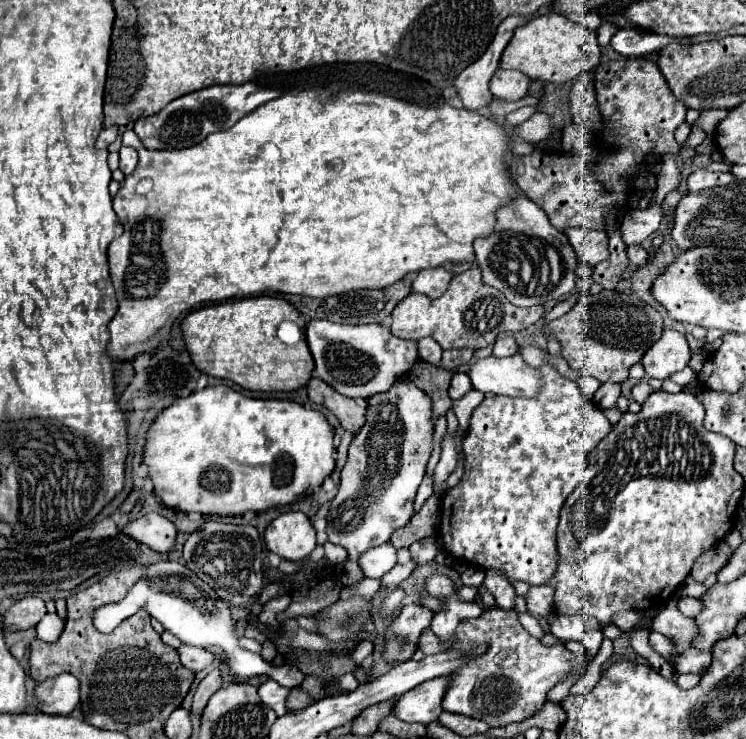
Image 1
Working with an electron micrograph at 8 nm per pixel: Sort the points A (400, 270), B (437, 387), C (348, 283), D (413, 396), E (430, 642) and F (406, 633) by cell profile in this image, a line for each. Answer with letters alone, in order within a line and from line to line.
A C
B
D
E
F

